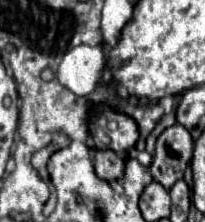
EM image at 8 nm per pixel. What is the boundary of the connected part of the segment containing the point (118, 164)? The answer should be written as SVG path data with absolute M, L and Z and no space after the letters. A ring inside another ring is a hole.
M96 151L94 155L96 175L108 183L124 177L124 161L114 151Z

